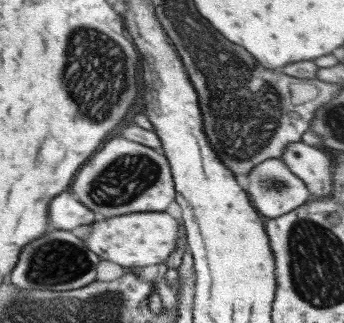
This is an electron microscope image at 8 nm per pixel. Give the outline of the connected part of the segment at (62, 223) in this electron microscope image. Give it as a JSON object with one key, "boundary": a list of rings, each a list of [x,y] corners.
{"boundary":[[[63,192],[55,196],[49,204],[49,222],[56,229],[72,231],[79,224],[91,224],[95,220],[95,214],[89,212],[83,204],[79,204],[73,194]]]}

